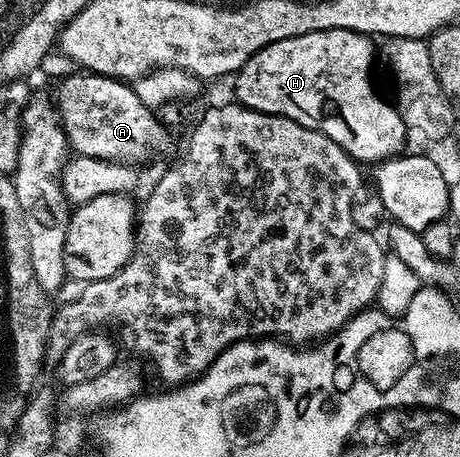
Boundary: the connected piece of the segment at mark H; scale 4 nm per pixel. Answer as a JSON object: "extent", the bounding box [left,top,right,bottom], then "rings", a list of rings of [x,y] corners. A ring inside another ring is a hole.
{"extent":[235,30,406,164],"rings":[[[323,30],[270,43],[257,54],[250,56],[235,75],[235,101],[241,106],[249,106],[252,110],[277,114],[306,128],[322,132],[327,138],[334,140],[338,148],[356,159],[357,163],[379,164],[385,158],[395,158],[405,149],[406,127],[395,105],[391,101],[383,102],[372,83],[372,61],[376,58],[372,42],[369,35],[353,30]]]}

